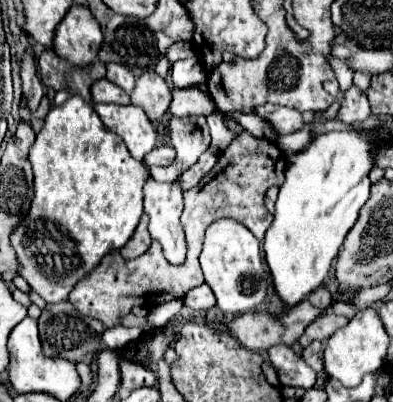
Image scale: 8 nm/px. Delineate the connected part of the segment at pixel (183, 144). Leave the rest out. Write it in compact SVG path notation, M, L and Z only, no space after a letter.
M187 115L187 117L169 117L169 145L175 149L175 161L165 169L149 169L155 181L173 183L185 169L197 163L199 155L207 151L211 137L205 117Z

